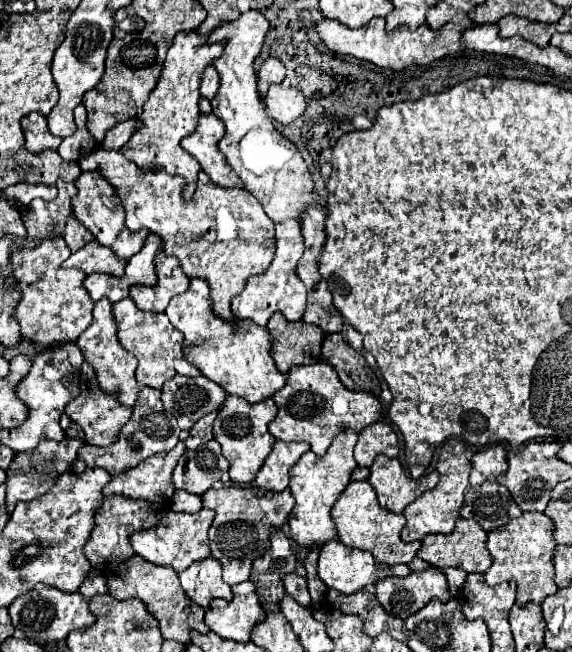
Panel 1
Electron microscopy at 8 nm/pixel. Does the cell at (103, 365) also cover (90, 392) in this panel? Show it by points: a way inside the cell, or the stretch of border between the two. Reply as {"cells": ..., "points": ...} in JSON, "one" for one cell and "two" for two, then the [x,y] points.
{"cells":"two","points":[[84,363],[89,363],[93,367],[95,380],[103,392],[113,394],[113,396],[117,397],[119,404],[132,409]]}

